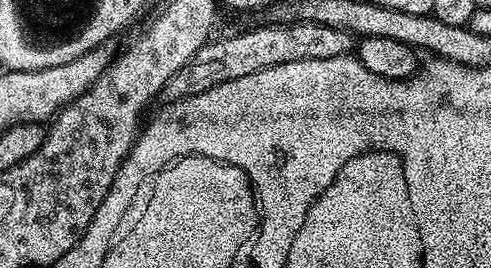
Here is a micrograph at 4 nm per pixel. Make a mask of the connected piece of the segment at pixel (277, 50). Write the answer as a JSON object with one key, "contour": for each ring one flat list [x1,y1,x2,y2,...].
{"contour":[[292,19,287,25,258,25,255,29,246,29,235,37,211,39,204,47,176,71,162,88,160,97,163,102,183,101,186,97,200,95,220,83,232,79,244,79,256,71,276,67,280,63,300,63,304,59,336,59,349,57,355,52,356,38,353,33,326,27,321,23]]}

